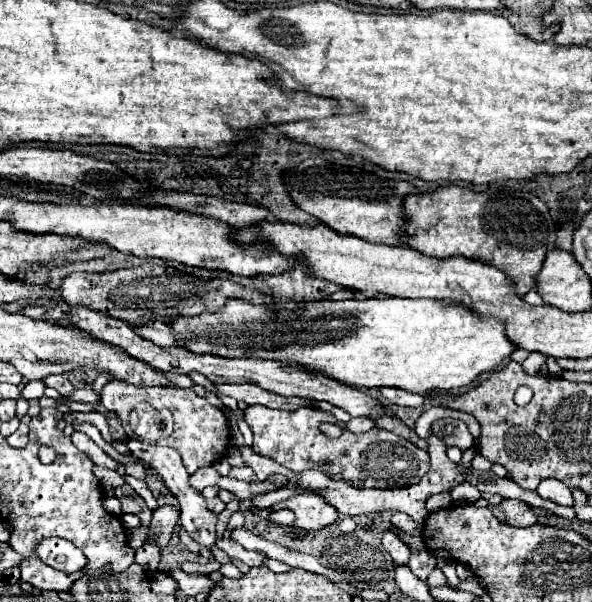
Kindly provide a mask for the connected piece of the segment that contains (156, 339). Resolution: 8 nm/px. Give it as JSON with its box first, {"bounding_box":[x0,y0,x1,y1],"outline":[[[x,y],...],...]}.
{"bounding_box":[135,323,183,347],"outline":[[[153,323],[153,325],[145,325],[145,327],[135,327],[135,333],[139,333],[143,339],[153,341],[159,347],[179,347],[179,345],[183,345],[183,341],[175,339],[175,335],[171,333],[171,329],[165,323]]]}

